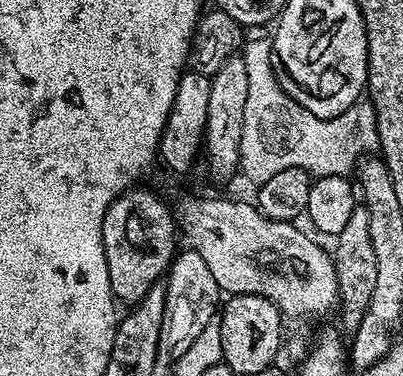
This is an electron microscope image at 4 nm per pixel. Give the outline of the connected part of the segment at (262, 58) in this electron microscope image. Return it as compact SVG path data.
M255 36L242 45L241 55L245 62L245 70L249 73L249 95L245 102L245 130L241 130L241 158L239 159L239 172L247 180L252 180L255 186L264 184L273 174L277 174L286 168L302 168L312 177L320 176L346 176L350 177L356 171L356 165L364 158L365 154L371 154L379 147L379 135L377 134L377 118L375 107L369 102L356 102L349 106L341 114L326 120L317 118L304 108L298 99L283 93L281 85L275 81L271 73L273 64L273 44L270 39L263 36Z

